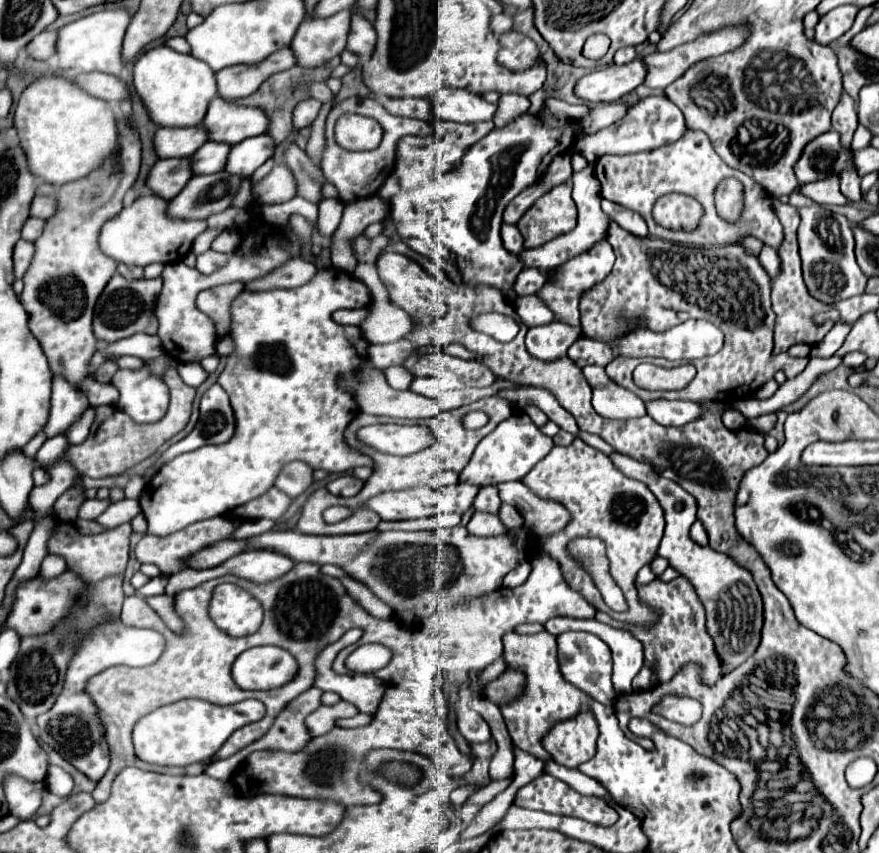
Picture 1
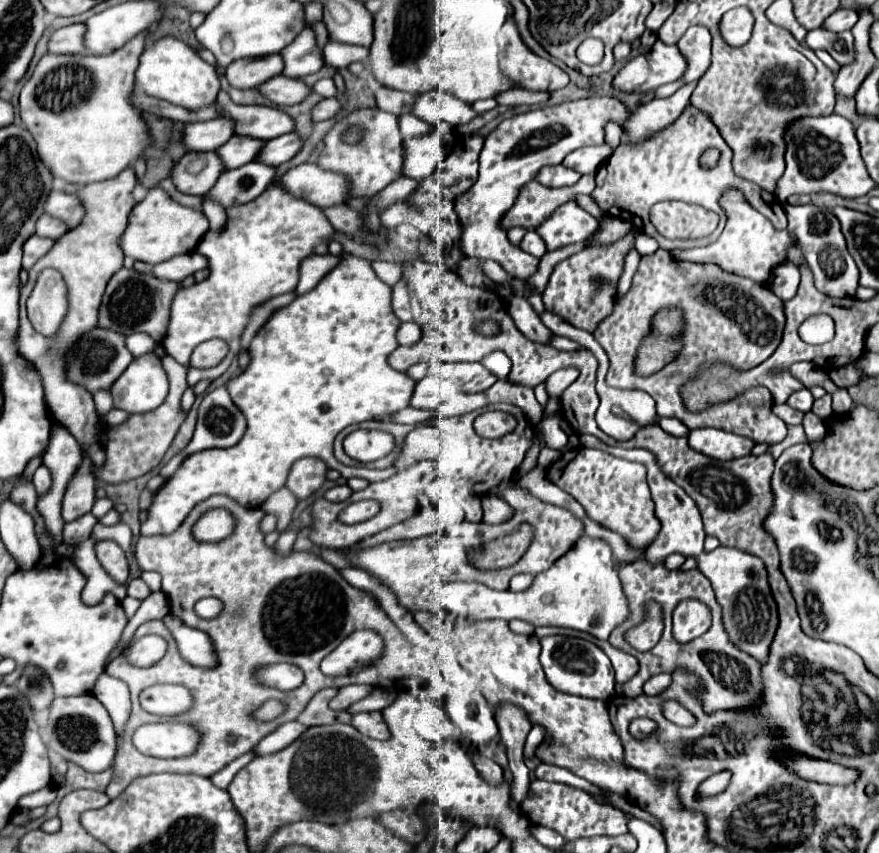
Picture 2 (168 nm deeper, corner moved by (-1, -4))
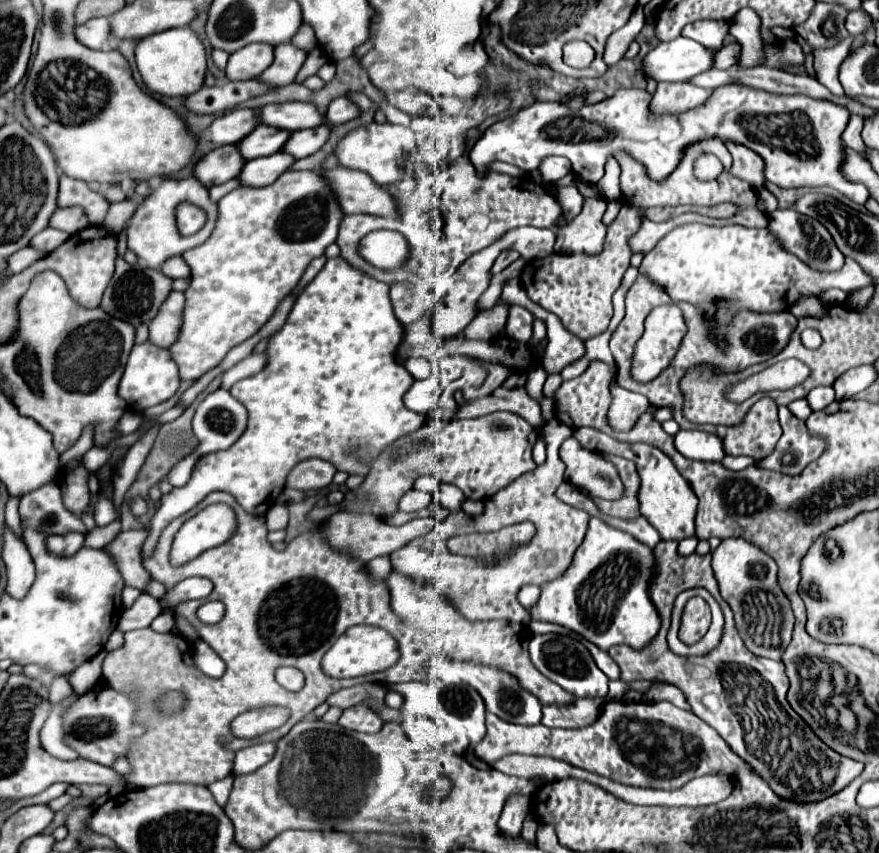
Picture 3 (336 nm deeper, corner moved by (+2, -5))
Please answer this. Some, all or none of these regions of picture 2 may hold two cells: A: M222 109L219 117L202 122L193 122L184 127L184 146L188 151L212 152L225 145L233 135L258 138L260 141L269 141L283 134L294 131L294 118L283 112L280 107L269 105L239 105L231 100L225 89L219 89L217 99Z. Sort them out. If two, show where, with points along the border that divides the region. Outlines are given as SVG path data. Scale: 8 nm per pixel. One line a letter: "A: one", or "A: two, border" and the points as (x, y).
A: two, border (220, 115), (230, 117), (233, 120), (234, 134)

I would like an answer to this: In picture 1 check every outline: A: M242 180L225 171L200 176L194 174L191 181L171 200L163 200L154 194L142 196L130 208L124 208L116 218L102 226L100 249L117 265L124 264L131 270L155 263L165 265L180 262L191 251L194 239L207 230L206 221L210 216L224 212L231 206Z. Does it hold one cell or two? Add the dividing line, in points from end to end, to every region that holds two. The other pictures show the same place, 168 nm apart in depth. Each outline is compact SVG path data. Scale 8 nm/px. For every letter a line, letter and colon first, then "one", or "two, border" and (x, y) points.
A: two, border (167, 201), (166, 213), (171, 218), (177, 220), (203, 219), (205, 221)

